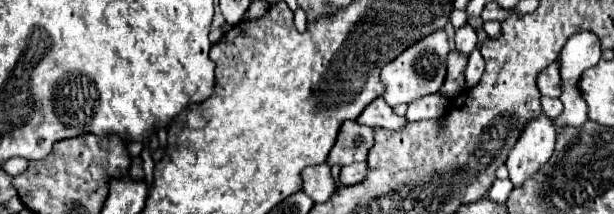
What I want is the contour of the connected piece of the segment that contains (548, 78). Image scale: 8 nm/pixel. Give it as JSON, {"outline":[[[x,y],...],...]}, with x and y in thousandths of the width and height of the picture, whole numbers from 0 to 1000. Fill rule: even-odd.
{"outline":[[[909,290],[896,299],[893,318],[886,318],[876,346],[876,421],[883,449],[896,449],[896,458],[909,458],[912,449],[912,336],[909,336]]]}

